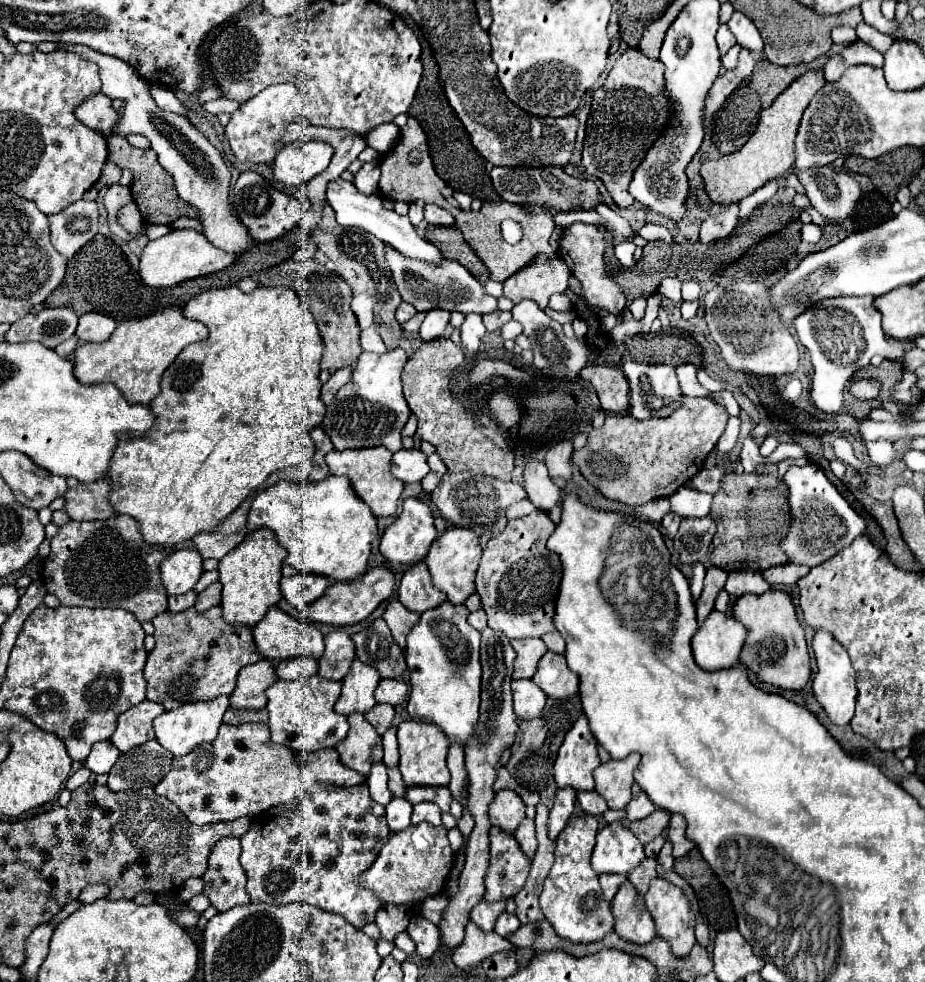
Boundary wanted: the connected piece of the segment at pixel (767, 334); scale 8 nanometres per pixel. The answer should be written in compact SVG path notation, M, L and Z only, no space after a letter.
M762 282L714 286L704 296L704 314L710 336L718 344L722 360L732 370L772 376L774 372L794 372L798 368L798 344L788 328L780 326L776 310L768 306L766 286Z

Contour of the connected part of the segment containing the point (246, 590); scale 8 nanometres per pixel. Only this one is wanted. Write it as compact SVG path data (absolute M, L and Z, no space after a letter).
M258 530L246 536L246 540L228 552L220 564L220 584L222 584L222 610L224 620L228 624L244 624L256 626L270 606L278 604L282 598L280 578L282 578L282 562L286 558L286 550L278 544L276 536L270 530Z

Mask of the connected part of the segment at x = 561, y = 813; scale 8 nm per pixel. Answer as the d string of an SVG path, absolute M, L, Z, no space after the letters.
M572 786L556 790L554 804L552 804L550 818L548 818L548 834L552 834L552 838L556 838L562 832L562 828L566 826L572 810L574 810L574 802L576 802L576 790Z

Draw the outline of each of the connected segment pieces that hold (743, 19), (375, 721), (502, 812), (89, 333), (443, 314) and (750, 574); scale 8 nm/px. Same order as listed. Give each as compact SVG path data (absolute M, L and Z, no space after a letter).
M734 12L730 22L728 22L728 28L730 32L734 34L736 42L742 46L742 48L748 48L756 54L760 54L764 50L764 40L758 32L758 28L752 24L752 20L748 16L744 16L742 12Z
M376 704L370 712L364 714L368 722L376 728L376 732L382 736L392 724L394 724L394 708L388 704Z
M512 790L496 792L496 802L490 814L492 826L508 834L514 834L524 818L526 818L526 804L522 802L522 798L516 792Z
M88 312L80 316L76 336L80 342L104 342L116 328L116 320L100 314L100 312Z
M430 310L426 314L426 320L422 322L422 328L420 328L420 338L424 342L432 342L432 340L438 340L442 338L446 326L448 326L448 320L450 320L450 312L448 310Z
M736 570L728 574L724 590L730 596L740 598L744 594L764 594L766 590L770 590L770 584L756 570Z

